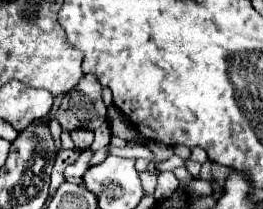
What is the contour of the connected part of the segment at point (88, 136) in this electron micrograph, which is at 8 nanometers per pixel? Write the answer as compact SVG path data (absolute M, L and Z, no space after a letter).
M77 129L77 133L71 133L71 139L77 149L89 149L89 145L93 143L93 133L89 133L87 129Z

